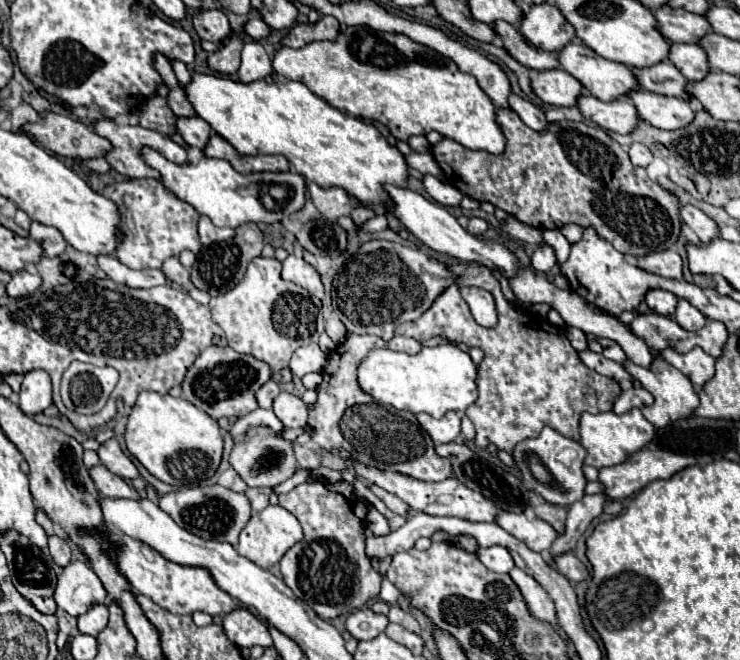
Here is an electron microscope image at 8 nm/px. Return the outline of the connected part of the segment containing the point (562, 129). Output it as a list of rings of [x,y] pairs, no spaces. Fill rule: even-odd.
[[[496,108],[496,122],[502,128],[506,138],[506,150],[502,154],[488,154],[484,150],[466,150],[462,144],[442,138],[430,148],[438,166],[442,168],[446,180],[456,186],[462,194],[478,200],[490,202],[496,208],[508,212],[516,220],[532,228],[562,228],[566,224],[578,224],[580,228],[594,228],[596,234],[610,242],[618,252],[630,256],[644,256],[658,250],[674,248],[680,234],[680,216],[678,216],[678,198],[652,182],[646,176],[646,170],[634,166],[628,158],[628,152],[610,138],[602,128],[586,126],[584,122],[550,122],[546,130],[530,130],[518,114],[512,110]]]

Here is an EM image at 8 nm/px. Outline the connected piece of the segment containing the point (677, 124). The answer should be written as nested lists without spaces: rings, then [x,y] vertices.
[[[630,90],[626,96],[636,106],[638,118],[650,126],[662,130],[678,130],[694,120],[694,112],[686,100],[654,94],[648,90]]]

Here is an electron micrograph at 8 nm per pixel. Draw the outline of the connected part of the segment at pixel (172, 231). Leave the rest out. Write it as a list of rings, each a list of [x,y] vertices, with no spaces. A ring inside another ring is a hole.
[[[152,178],[122,180],[106,186],[102,190],[102,196],[110,198],[118,206],[122,240],[116,246],[114,256],[128,268],[160,268],[166,258],[178,256],[182,250],[198,252],[202,248],[196,230],[200,214],[190,204],[170,194],[160,182]]]

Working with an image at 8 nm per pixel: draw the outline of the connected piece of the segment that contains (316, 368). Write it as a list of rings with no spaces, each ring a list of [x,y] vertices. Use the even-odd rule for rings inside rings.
[[[310,342],[308,346],[302,346],[292,354],[290,370],[294,376],[302,378],[310,372],[322,372],[326,362],[328,362],[328,354],[324,354],[316,342]]]

